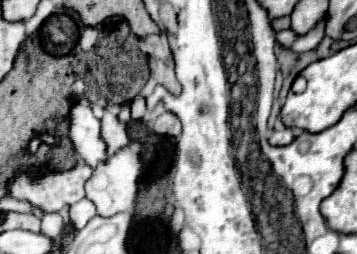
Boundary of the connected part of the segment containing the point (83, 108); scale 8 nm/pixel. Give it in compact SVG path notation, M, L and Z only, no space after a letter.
M80 101L70 111L72 123L70 123L70 139L76 149L76 153L92 167L100 165L106 157L106 145L100 135L100 119L94 117L88 103Z

